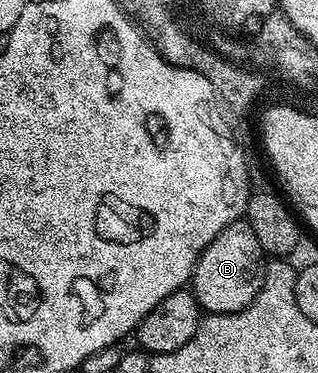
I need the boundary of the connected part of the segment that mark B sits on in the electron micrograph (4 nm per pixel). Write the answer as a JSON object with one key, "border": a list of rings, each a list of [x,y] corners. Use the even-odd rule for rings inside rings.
{"border":[[[245,221],[230,223],[220,235],[213,237],[210,245],[199,255],[195,270],[191,272],[189,287],[204,312],[213,315],[233,313],[245,309],[251,304],[253,297],[257,297],[263,284],[264,270],[265,252],[257,241],[257,233],[253,233],[253,229]]]}

